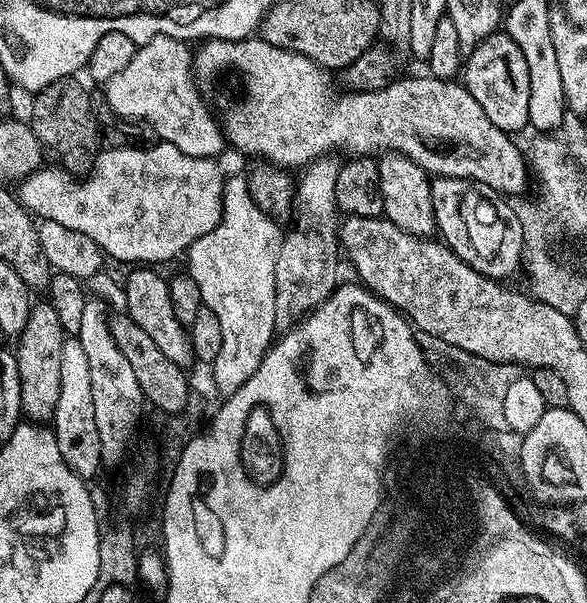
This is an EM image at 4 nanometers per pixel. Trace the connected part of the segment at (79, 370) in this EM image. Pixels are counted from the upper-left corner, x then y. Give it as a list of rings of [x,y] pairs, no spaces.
[[[78,338],[65,339],[62,346],[62,391],[58,393],[58,406],[50,424],[56,434],[58,450],[62,450],[62,458],[66,466],[70,466],[70,470],[85,478],[91,478],[102,468],[98,422],[94,422],[94,389],[90,383],[90,361],[86,359],[86,350],[82,350],[82,342]]]

